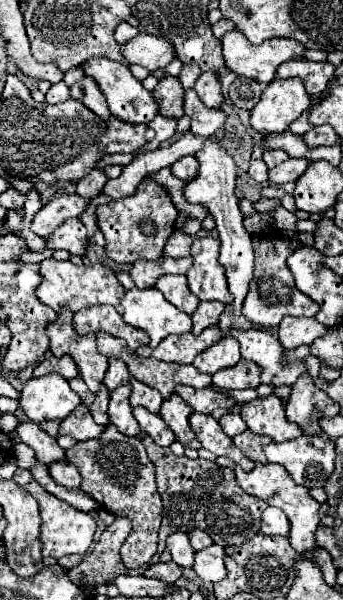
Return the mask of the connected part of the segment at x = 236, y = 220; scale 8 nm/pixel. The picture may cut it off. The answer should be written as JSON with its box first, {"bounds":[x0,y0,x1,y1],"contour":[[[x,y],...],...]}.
{"bounds":[185,139,253,335],"contour":[[[207,139],[207,145],[203,145],[203,149],[199,149],[199,153],[195,153],[195,157],[199,159],[199,175],[195,181],[189,181],[185,187],[185,197],[189,203],[197,203],[203,205],[209,215],[215,219],[217,231],[219,231],[219,241],[221,241],[221,255],[219,255],[219,263],[225,267],[227,273],[227,281],[229,281],[229,291],[235,297],[231,305],[225,307],[221,319],[219,319],[219,329],[223,331],[223,335],[229,333],[229,329],[249,329],[253,327],[247,317],[243,317],[241,307],[243,301],[247,297],[247,289],[253,277],[253,245],[251,245],[251,235],[245,231],[243,227],[243,215],[239,211],[237,205],[237,197],[235,197],[235,181],[237,181],[237,167],[233,157],[225,151],[223,141],[215,141],[215,139]]]}

